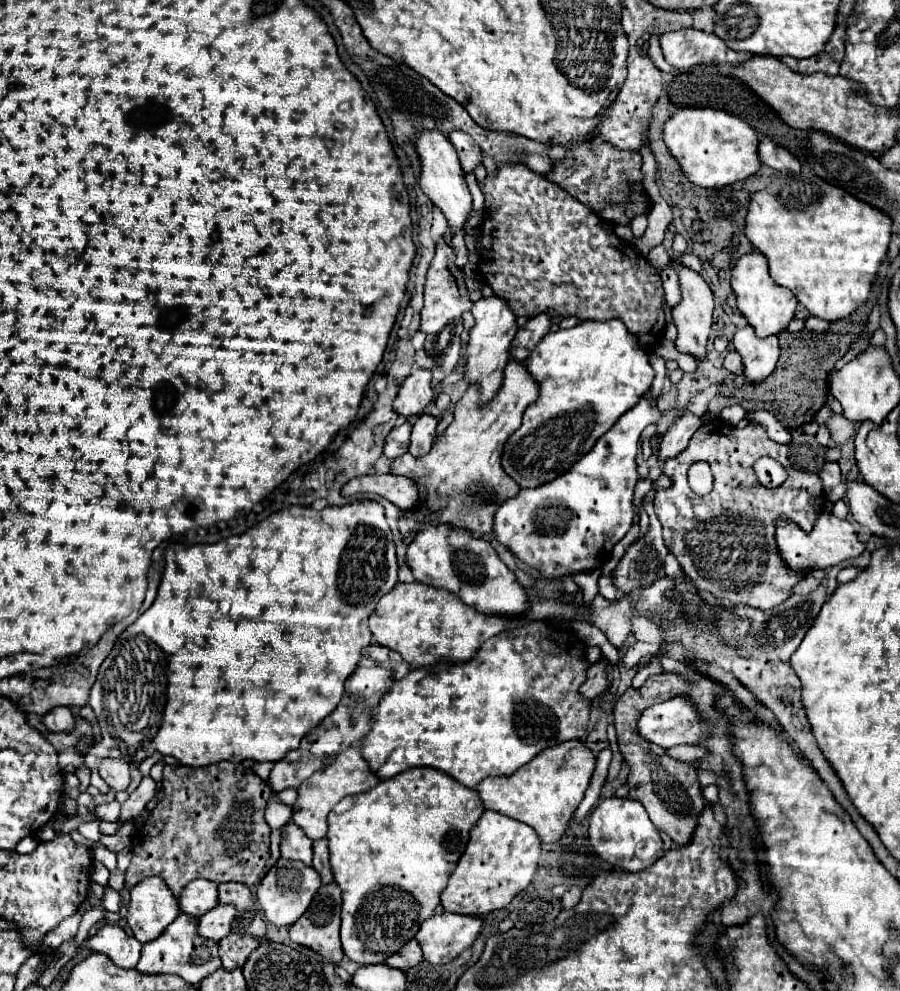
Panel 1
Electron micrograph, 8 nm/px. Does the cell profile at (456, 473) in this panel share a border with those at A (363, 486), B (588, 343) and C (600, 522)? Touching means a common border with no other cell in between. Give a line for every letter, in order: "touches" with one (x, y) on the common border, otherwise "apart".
A: touches (417, 488)
B: touches (519, 427)
C: touches (499, 506)

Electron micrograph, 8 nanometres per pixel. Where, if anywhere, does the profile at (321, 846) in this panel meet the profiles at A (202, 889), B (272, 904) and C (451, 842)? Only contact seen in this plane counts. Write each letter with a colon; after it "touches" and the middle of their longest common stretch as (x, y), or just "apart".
A: apart
B: touches (318, 873)
C: touches (328, 859)

